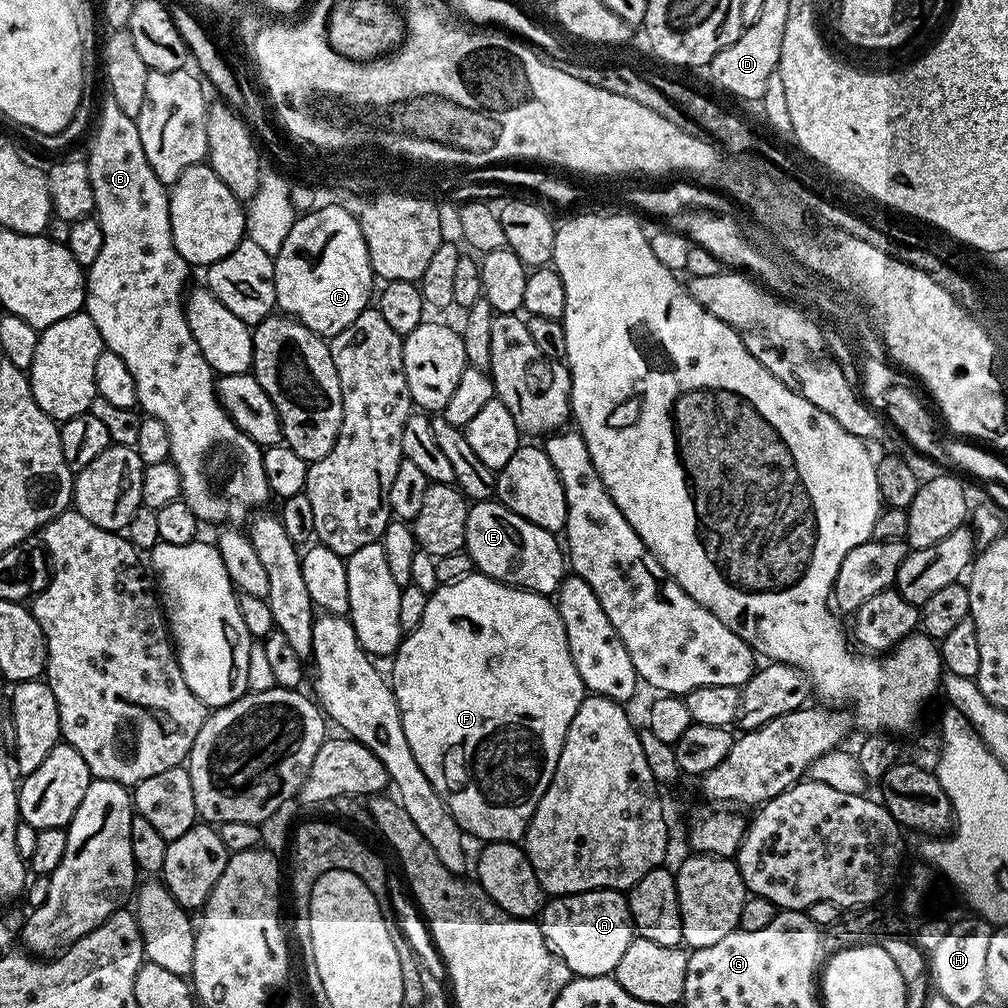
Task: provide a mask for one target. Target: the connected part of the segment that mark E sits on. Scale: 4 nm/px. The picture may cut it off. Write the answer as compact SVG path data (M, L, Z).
M495 498L475 501L469 507L464 548L479 575L489 576L491 580L497 580L500 584L510 584L514 588L527 588L530 592L552 594L559 589L566 575L566 552L561 541L553 533L542 530L542 526L526 522L526 518L514 514L514 510L510 510Z

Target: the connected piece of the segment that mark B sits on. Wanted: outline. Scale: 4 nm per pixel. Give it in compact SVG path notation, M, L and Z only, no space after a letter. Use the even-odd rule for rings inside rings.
M105 102L105 104L101 106L100 125L97 126L96 133L94 132L95 128L91 133L91 136L93 135L92 145L88 148L86 159L88 161L88 169L90 170L90 186L94 186L94 202L96 203L95 215L98 217L100 225L102 226L102 250L98 250L98 258L94 258L94 262L87 265L86 268L84 308L90 319L94 322L94 326L98 326L98 334L102 338L105 349L114 354L118 354L122 358L122 362L126 362L126 367L130 369L130 374L134 378L134 386L136 387L137 405L139 405L147 415L158 418L158 422L162 422L163 425L166 426L166 430L169 431L170 459L182 478L182 499L190 506L190 510L194 510L197 521L204 522L204 520L209 520L212 524L224 524L220 526L240 526L240 523L242 523L244 519L247 521L253 513L260 510L255 510L255 508L262 507L267 500L270 500L270 491L268 489L268 483L266 482L266 470L264 469L264 448L253 442L253 440L228 417L226 410L220 405L220 399L216 396L217 377L214 375L211 366L206 362L206 358L202 358L202 354L198 350L198 342L194 342L194 334L190 334L190 326L186 322L184 300L182 299L186 292L184 279L187 278L188 272L190 272L190 265L182 258L182 254L178 254L178 250L174 246L172 227L170 226L170 210L168 209L169 189L158 178L158 174L154 174L150 162L146 162L146 150L142 150L142 138L138 134L136 121L132 120L126 114L122 114L122 110L118 110L116 104Z

